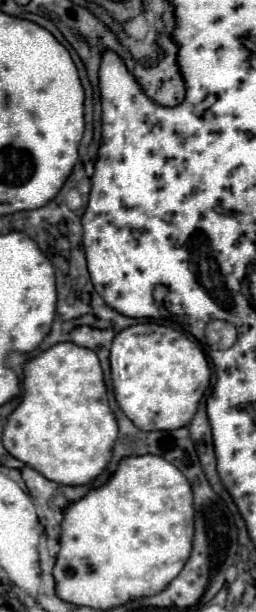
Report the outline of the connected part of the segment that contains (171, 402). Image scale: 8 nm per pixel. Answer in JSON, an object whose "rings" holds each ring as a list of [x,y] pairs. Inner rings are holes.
{"rings":[[[134,324],[118,332],[110,350],[110,366],[116,402],[140,430],[176,430],[186,426],[194,418],[204,390],[210,386],[210,368],[200,344],[162,324]]]}

